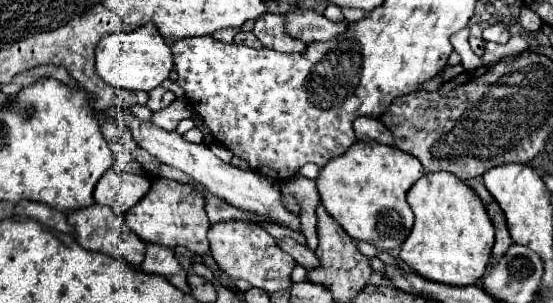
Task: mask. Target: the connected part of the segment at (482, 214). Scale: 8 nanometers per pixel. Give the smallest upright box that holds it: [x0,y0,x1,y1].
[400,174,494,286]

